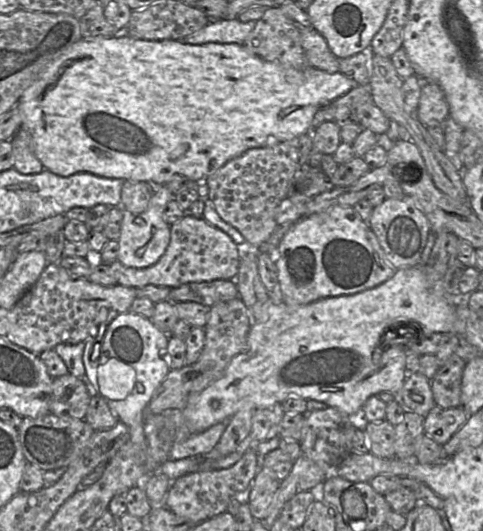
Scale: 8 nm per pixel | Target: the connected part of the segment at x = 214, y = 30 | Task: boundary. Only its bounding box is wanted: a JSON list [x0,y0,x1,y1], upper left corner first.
[183,19,257,44]

